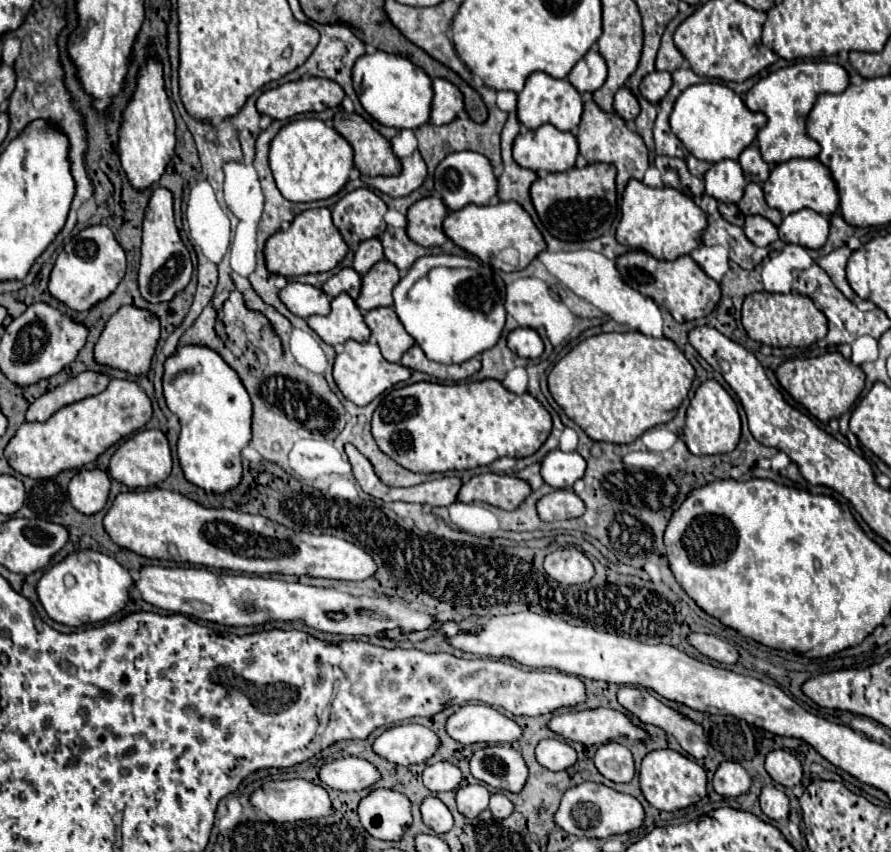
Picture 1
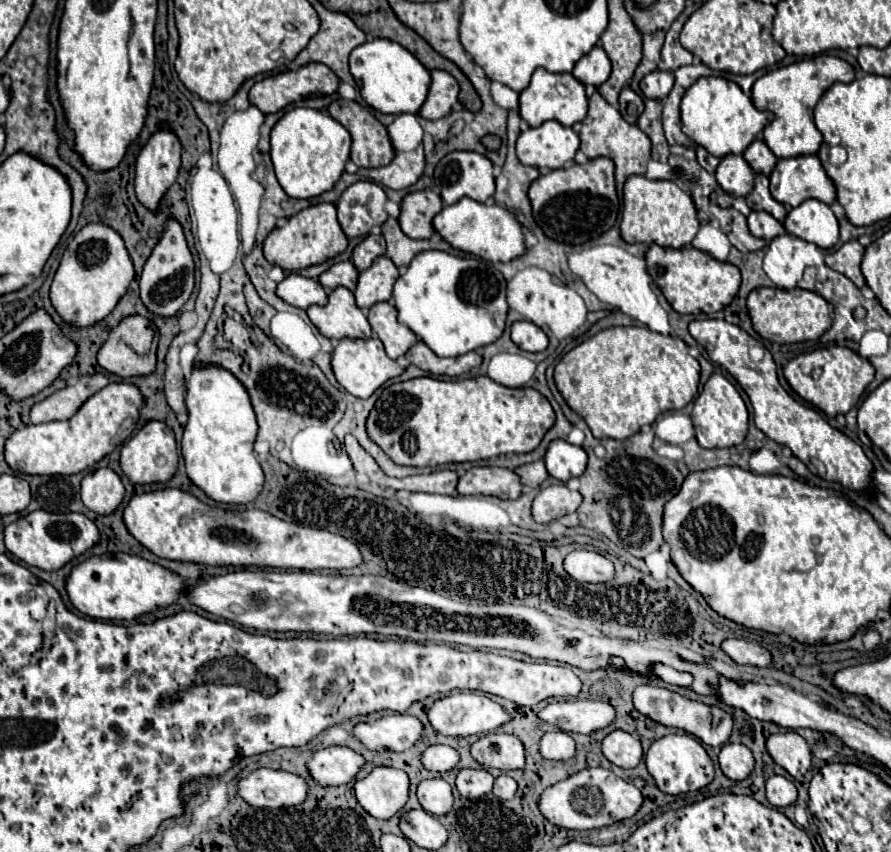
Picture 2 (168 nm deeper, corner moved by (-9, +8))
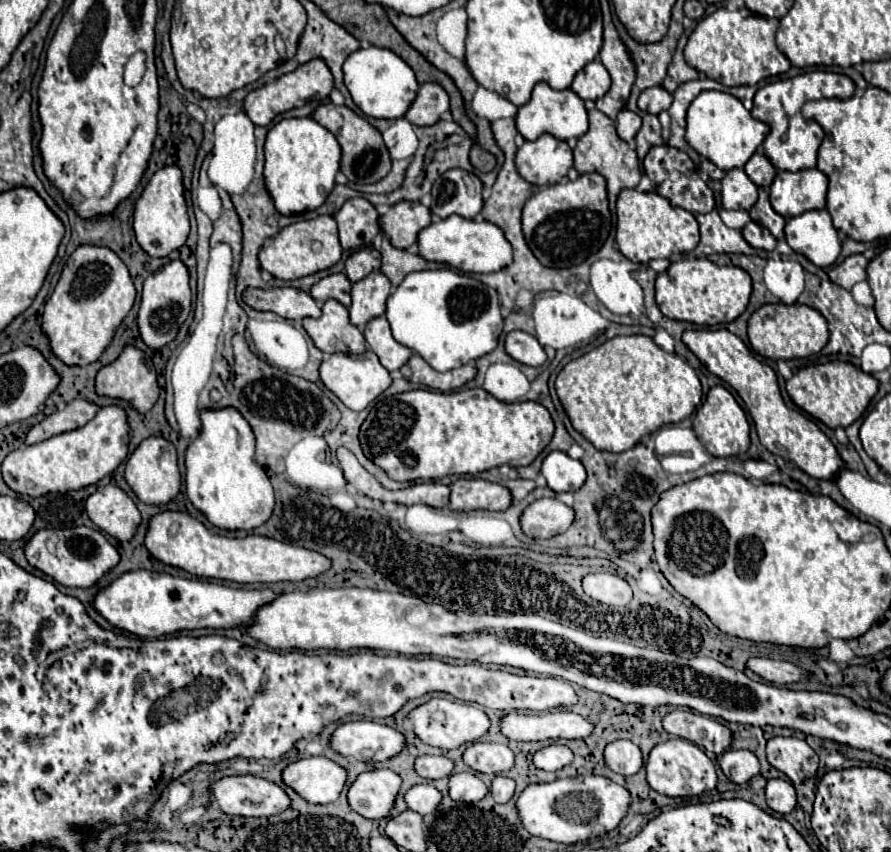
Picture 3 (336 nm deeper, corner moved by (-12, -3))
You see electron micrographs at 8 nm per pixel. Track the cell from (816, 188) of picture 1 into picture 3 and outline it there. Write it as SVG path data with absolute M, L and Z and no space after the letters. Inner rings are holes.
M819 169L779 171L771 185L771 205L785 219L809 211L809 207L825 207L829 179Z

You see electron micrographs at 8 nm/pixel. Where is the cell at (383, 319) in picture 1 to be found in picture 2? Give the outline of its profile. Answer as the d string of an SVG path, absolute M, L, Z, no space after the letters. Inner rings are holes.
M378 302L368 310L368 322L372 326L372 332L382 340L384 350L390 358L404 356L416 342L416 334L406 328L404 324L398 324L396 320L396 308L390 302Z

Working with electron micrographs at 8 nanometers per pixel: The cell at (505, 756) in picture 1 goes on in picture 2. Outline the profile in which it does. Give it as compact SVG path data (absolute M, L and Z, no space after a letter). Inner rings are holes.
M492 732L478 738L470 746L472 758L484 768L516 770L524 766L524 746L516 736L504 732Z

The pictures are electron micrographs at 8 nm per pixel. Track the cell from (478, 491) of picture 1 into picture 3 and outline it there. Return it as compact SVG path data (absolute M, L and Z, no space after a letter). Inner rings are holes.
M457 479L451 485L449 507L455 511L471 511L471 509L491 509L505 511L511 505L511 491L493 481L485 479Z

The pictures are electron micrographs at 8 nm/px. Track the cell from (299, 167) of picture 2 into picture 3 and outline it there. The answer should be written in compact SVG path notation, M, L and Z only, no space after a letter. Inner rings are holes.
M313 117L283 119L265 141L265 185L281 215L303 213L321 207L335 187L335 175L341 163L341 145L335 135L321 127Z

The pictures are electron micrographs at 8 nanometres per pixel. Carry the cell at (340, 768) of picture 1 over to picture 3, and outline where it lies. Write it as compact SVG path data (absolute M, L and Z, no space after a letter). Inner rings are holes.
M309 757L291 763L283 771L283 781L305 801L327 805L337 801L341 795L347 781L347 771L327 757Z

